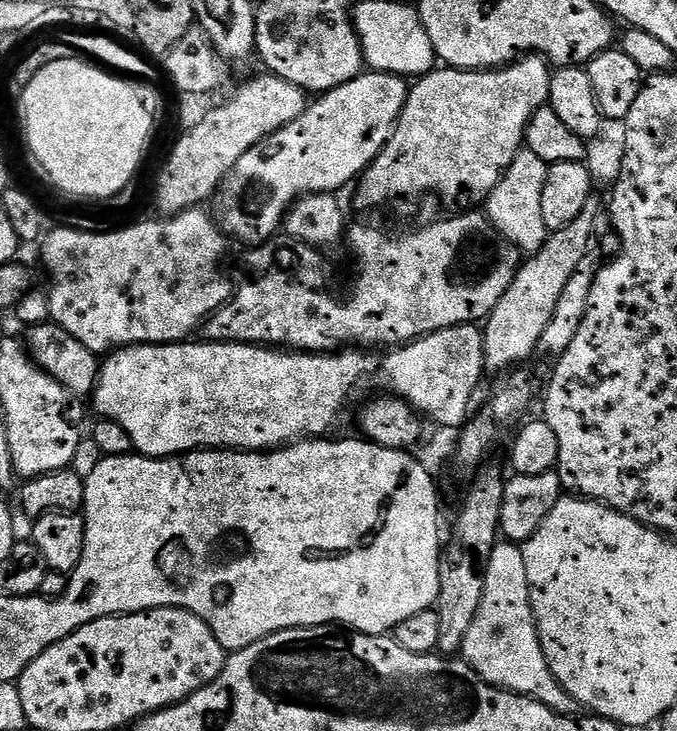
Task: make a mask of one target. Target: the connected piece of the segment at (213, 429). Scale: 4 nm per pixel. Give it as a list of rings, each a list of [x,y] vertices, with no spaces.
[[[177,342],[174,344],[132,344],[129,348],[117,348],[101,363],[100,379],[96,381],[96,390],[90,397],[90,403],[96,407],[96,416],[105,420],[113,420],[118,422],[118,426],[122,426],[126,430],[126,434],[130,434],[132,439],[132,447],[141,456],[151,456],[153,458],[163,458],[165,456],[183,456],[185,452],[195,452],[197,450],[243,450],[246,452],[267,452],[274,448],[283,448],[285,444],[295,444],[298,440],[307,440],[309,438],[324,438],[329,435],[328,432],[340,420],[344,408],[340,405],[340,401],[347,400],[348,395],[367,378],[375,366],[376,360],[364,350],[344,350],[339,354],[313,354],[310,352],[302,352],[299,350],[277,350],[272,346],[257,346],[255,344],[221,344],[219,342],[203,342],[204,344],[192,344],[193,342]]]

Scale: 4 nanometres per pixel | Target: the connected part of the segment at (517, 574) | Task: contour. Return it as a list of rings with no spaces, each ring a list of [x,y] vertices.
[[[499,541],[490,554],[482,604],[461,648],[463,659],[486,682],[508,692],[517,692],[542,702],[555,712],[571,713],[577,702],[556,681],[544,657],[537,634],[536,619],[530,602],[530,586],[521,547],[511,541]]]

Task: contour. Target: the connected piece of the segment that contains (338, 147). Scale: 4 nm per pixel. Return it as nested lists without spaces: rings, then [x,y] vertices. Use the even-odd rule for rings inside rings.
[[[368,70],[345,85],[317,95],[313,99],[316,101],[312,105],[309,103],[304,113],[294,118],[294,122],[262,138],[262,142],[250,146],[250,150],[246,150],[246,154],[234,162],[230,174],[220,185],[218,199],[215,201],[214,216],[221,229],[233,241],[236,239],[248,244],[244,246],[267,244],[281,231],[284,216],[301,196],[311,196],[313,192],[336,194],[339,188],[346,187],[348,183],[351,185],[372,165],[374,158],[386,146],[406,106],[409,87],[405,77]]]

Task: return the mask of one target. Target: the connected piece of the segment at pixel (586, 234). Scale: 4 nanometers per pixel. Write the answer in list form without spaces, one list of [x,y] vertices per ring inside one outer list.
[[[592,195],[582,206],[582,214],[570,222],[570,226],[562,226],[562,230],[551,233],[547,242],[535,254],[529,255],[521,263],[516,272],[514,282],[506,294],[502,294],[502,302],[494,306],[494,310],[483,321],[484,333],[484,366],[489,373],[507,373],[515,369],[523,360],[528,360],[540,346],[540,339],[550,326],[550,318],[554,318],[554,306],[558,306],[558,297],[566,282],[574,274],[578,262],[590,254],[588,248],[592,244],[592,235],[596,232],[596,219],[600,216],[599,195]]]

